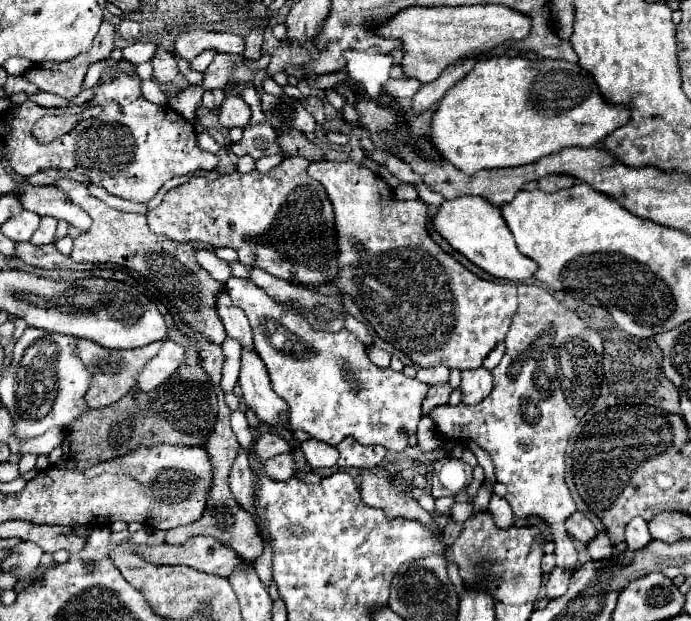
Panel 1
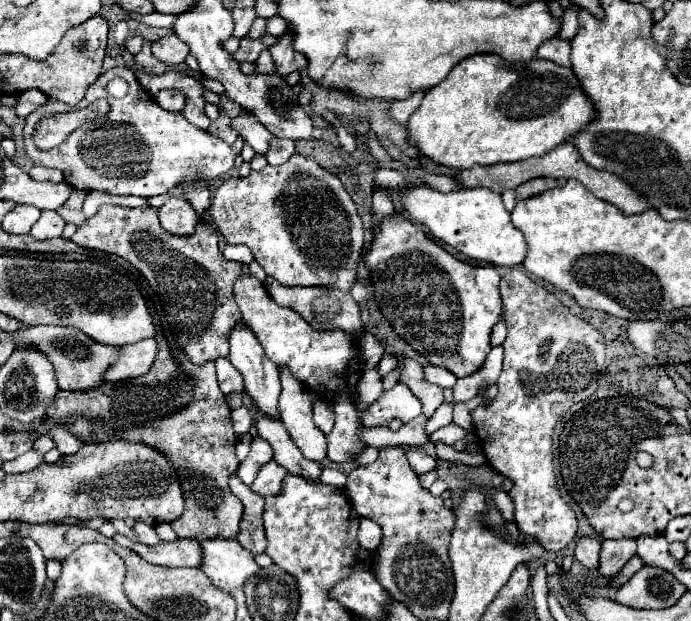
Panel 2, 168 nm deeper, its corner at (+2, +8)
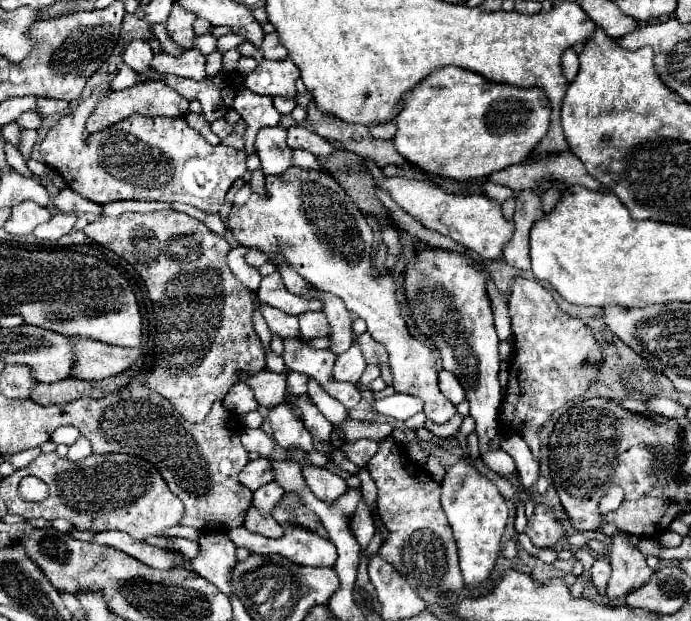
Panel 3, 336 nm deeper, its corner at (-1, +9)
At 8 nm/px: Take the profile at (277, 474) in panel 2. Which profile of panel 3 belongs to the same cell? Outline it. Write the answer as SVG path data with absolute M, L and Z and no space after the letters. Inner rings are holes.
M272 481L268 485L262 485L258 491L254 491L252 505L254 505L254 509L258 509L266 517L278 505L278 501L282 499L282 495L284 495L284 489L276 481Z

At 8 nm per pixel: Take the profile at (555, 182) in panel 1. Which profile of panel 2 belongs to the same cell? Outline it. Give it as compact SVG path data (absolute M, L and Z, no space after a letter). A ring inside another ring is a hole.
M533 178L533 180L529 180L517 188L517 198L523 200L527 196L535 196L535 194L545 192L549 188L555 188L555 186L557 186L555 178Z

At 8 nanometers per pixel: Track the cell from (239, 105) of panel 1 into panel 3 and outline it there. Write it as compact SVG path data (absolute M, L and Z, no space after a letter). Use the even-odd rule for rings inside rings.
M266 127L258 133L256 147L264 175L280 175L292 167L292 149L286 145L286 129Z

